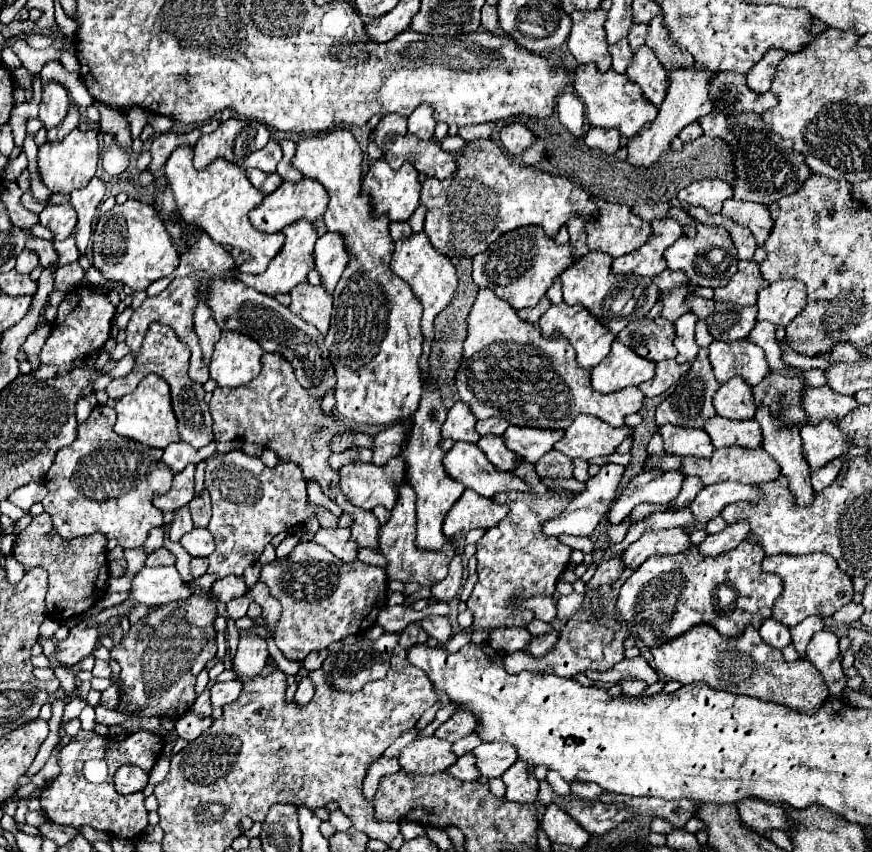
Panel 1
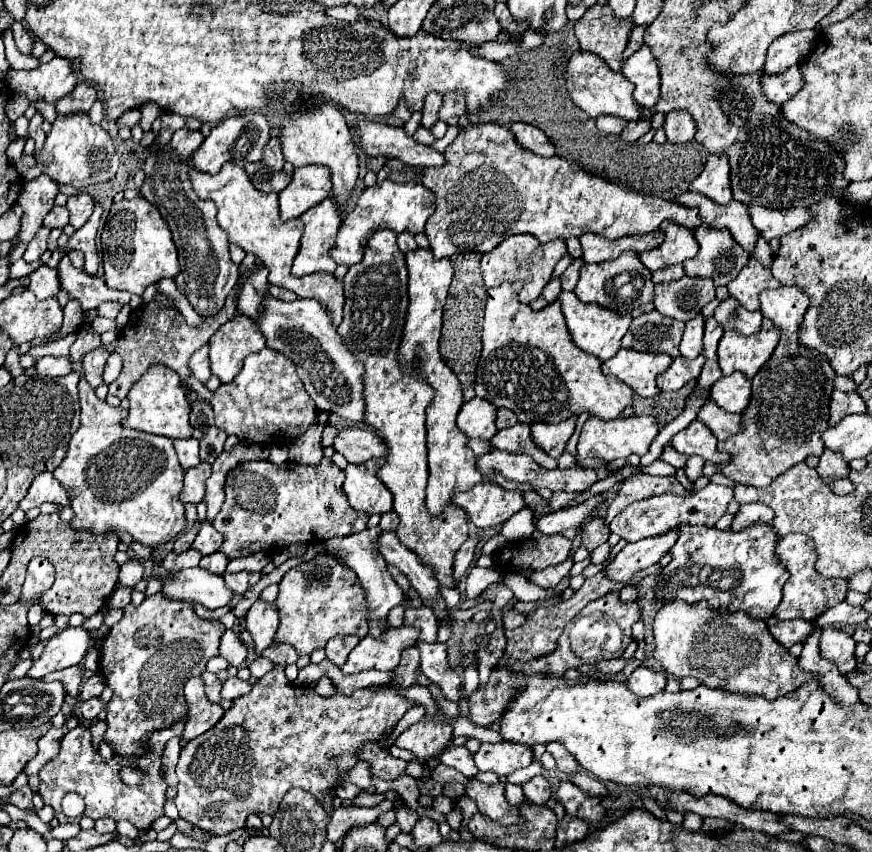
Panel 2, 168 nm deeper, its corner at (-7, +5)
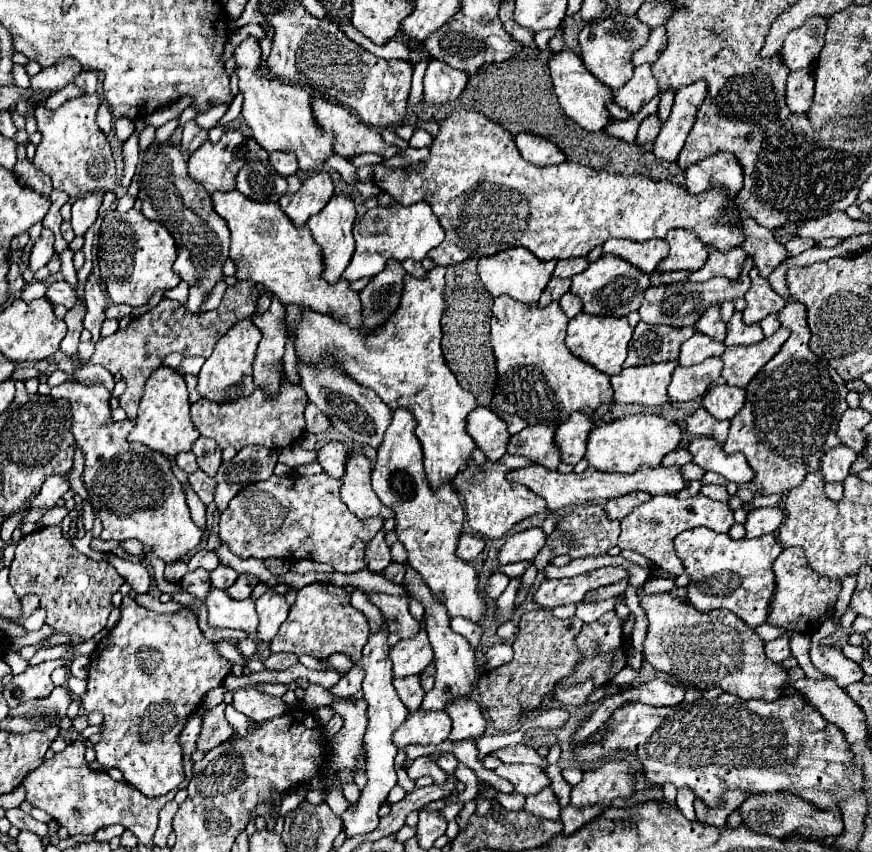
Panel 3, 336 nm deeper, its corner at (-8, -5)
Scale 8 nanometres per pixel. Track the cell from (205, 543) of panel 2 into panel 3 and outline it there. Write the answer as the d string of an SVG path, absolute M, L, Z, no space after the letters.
M209 549L197 551L197 553L189 559L189 569L191 569L191 571L197 569L197 567L203 567L203 569L207 569L207 571L213 571L217 565L219 565L219 557L217 557L213 551L209 551Z

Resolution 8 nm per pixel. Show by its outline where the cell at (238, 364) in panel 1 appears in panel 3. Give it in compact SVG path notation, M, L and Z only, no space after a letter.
M243 319L235 323L215 345L211 357L203 363L199 371L199 393L205 399L211 399L215 403L231 403L235 399L241 399L243 395L249 395L253 391L253 377L251 367L255 361L255 351L261 339L261 331L253 325L251 319Z

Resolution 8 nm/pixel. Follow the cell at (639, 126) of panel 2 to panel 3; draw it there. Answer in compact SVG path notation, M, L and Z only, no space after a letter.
M649 115L649 117L647 117L643 123L641 123L641 127L639 127L639 133L637 133L635 143L645 145L645 143L655 141L655 137L657 137L659 129L661 129L661 123L659 123L657 115Z

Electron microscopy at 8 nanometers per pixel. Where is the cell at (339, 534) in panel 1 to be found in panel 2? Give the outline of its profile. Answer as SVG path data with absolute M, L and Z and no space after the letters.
M372 527L372 529L364 529L360 533L352 533L348 537L334 537L330 541L326 541L326 547L334 553L338 553L344 563L358 575L360 585L366 593L366 603L368 603L368 627L370 627L370 635L372 637L382 637L382 633L388 629L388 623L384 623L388 619L390 609L394 609L396 605L402 603L404 593L402 589L396 585L396 581L392 579L392 575L386 571L386 561L380 559L380 551L378 551L378 533L382 533L380 527Z

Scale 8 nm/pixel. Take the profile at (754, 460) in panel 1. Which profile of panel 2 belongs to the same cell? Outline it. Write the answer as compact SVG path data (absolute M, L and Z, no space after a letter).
M782 285L776 291L764 291L760 301L762 315L782 329L780 341L772 357L752 377L752 397L742 413L742 431L718 443L720 451L732 455L732 461L722 465L720 471L750 487L766 487L796 463L806 461L806 457L824 453L822 433L828 429L828 405L836 377L824 353L804 349L798 343L802 317L810 303L808 295L798 287Z

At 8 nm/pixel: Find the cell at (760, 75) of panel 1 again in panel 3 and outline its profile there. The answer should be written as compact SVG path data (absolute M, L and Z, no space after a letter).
M809 19L803 27L791 31L779 53L781 63L789 71L809 67L823 49L825 27L827 27L827 19Z

